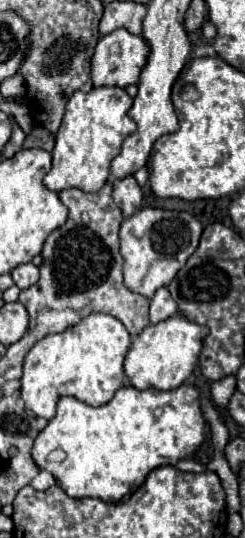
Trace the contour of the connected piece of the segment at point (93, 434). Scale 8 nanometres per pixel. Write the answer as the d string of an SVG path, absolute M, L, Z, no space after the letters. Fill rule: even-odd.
M122 386L110 402L104 406L88 406L76 398L60 398L56 416L48 426L36 436L32 458L40 470L54 474L58 486L70 498L100 498L104 502L128 502L130 496L140 488L146 474L158 466L176 464L188 458L204 440L204 416L198 404L198 390L194 386L178 386L174 390L134 390L132 386Z

